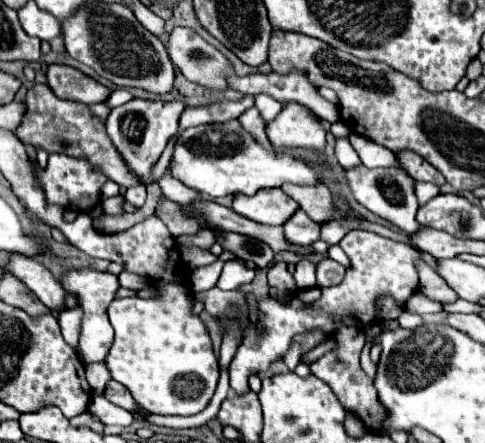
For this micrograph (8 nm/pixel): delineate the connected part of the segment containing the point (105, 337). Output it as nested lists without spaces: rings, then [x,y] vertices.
[[[79,268],[79,270],[69,270],[61,278],[61,286],[65,288],[67,294],[75,294],[79,308],[83,310],[81,318],[81,330],[79,330],[79,356],[85,364],[89,362],[103,362],[103,354],[107,354],[107,346],[111,346],[113,330],[107,318],[107,306],[113,302],[115,292],[119,288],[119,280],[115,274],[109,272],[99,272],[93,268]]]

